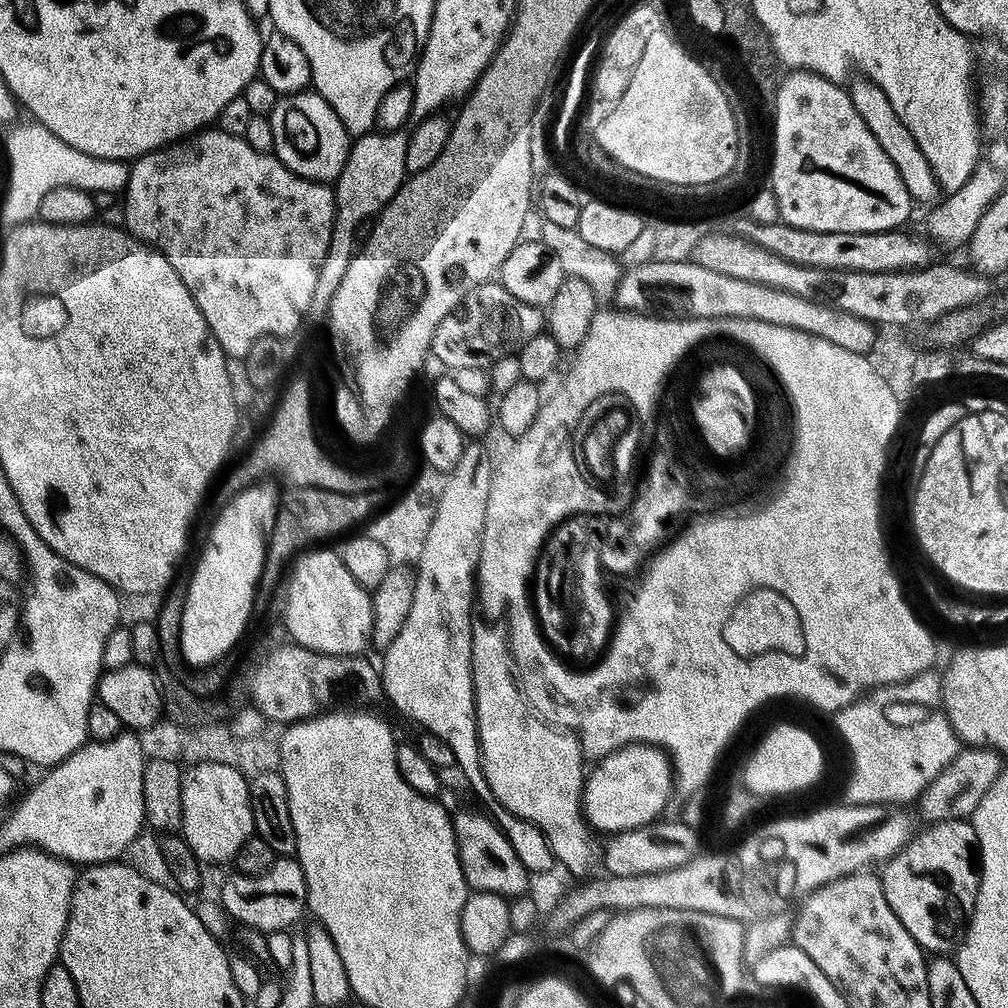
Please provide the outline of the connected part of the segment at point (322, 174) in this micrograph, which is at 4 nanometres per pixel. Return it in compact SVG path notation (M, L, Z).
M312 90L281 97L268 117L273 130L273 151L288 169L308 180L330 182L338 177L348 156L350 137L345 127L342 126L341 120L325 99Z

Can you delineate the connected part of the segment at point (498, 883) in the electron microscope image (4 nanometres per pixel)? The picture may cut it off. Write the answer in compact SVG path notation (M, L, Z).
M466 808L454 812L452 816L452 829L464 880L473 891L496 893L507 900L527 895L531 873L524 867L499 825L487 813L481 812Z

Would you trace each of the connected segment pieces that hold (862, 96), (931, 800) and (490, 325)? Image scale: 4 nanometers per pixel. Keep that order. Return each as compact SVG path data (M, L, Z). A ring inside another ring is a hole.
M867 78L859 79L848 88L851 102L854 103L854 110L858 111L871 134L877 139L886 156L890 158L890 162L893 162L894 168L898 170L899 177L902 178L903 185L906 186L913 201L933 203L939 197L940 187L934 178L933 171L930 170L926 156L922 154L922 150L918 149L918 144L910 134L910 130L906 129L905 124L898 118L898 114L894 112L885 91Z
M968 746L957 752L954 759L944 767L942 774L938 774L938 778L934 778L934 782L930 782L928 788L918 797L924 822L929 824L971 818L986 790L990 790L990 786L998 778L1002 770L1000 763L1000 753L993 752L990 748Z
M489 282L470 290L470 294L466 294L464 303L446 318L442 318L442 322L438 322L438 330L434 330L430 352L433 357L437 356L448 367L445 368L448 370L456 370L452 368L487 370L492 367L494 362L498 362L498 358L519 354L522 346L526 346L526 342L530 342L530 338L545 331L545 328L546 316L541 309L522 302L522 298L514 298L514 294L510 294L510 290L503 288L499 282Z

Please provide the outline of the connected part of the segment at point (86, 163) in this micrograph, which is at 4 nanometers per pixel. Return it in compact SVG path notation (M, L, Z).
M27 123L18 125L8 136L8 193L4 196L4 220L8 226L29 223L39 213L42 197L54 186L74 186L93 194L120 194L127 188L130 168L125 161L82 154L82 150L74 150L46 126Z

